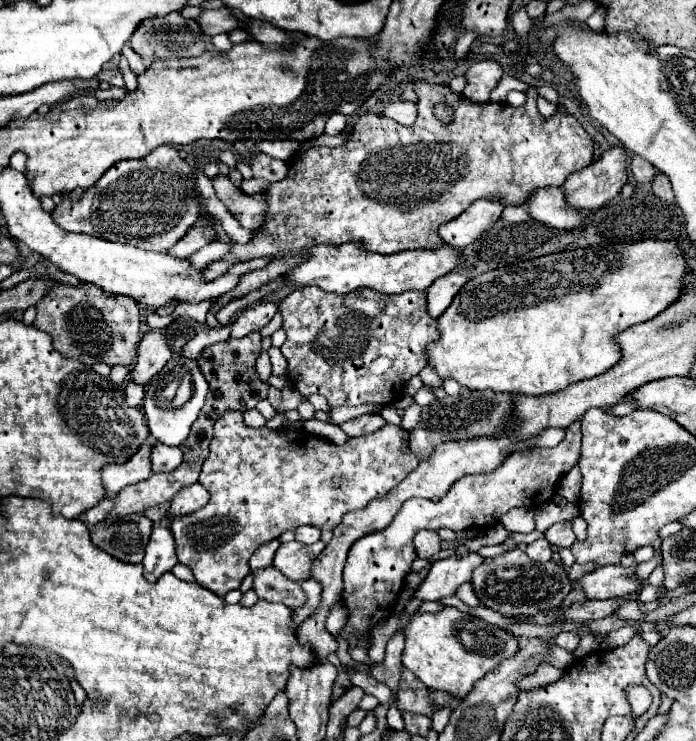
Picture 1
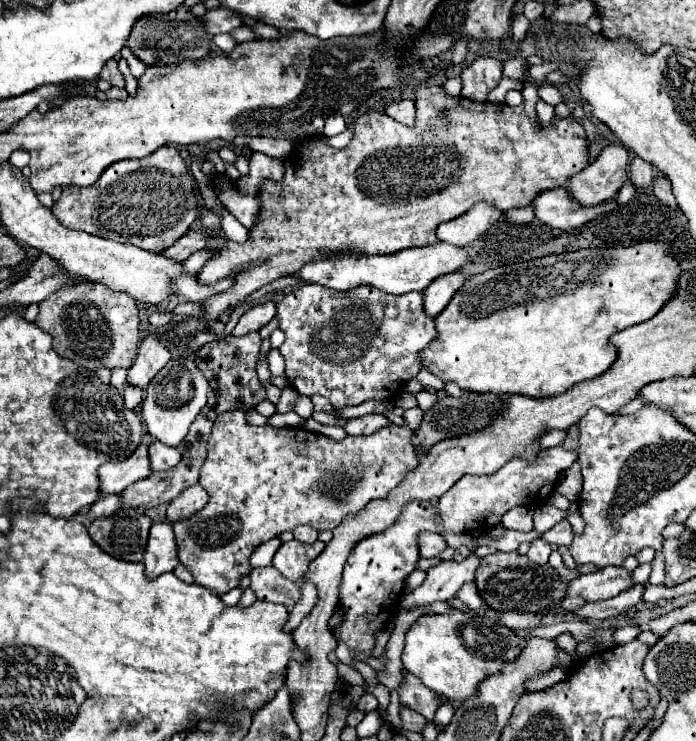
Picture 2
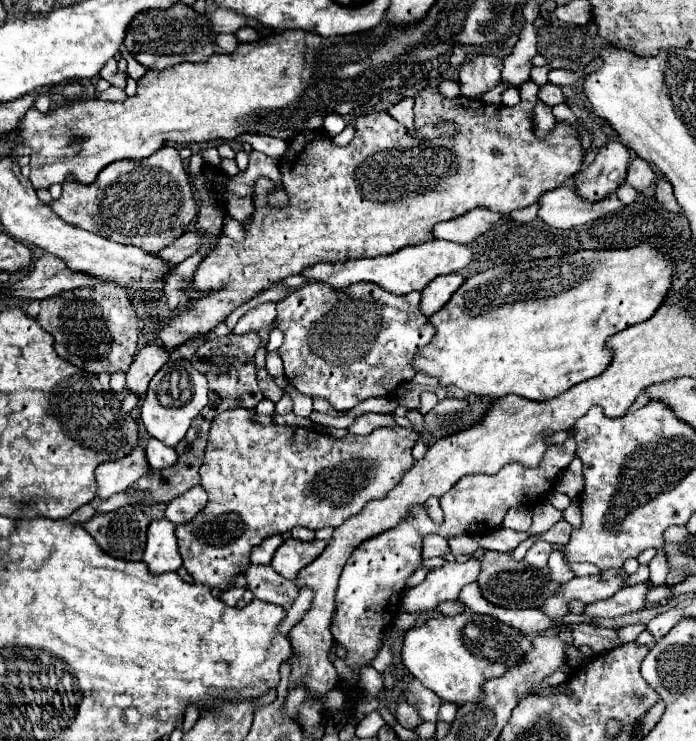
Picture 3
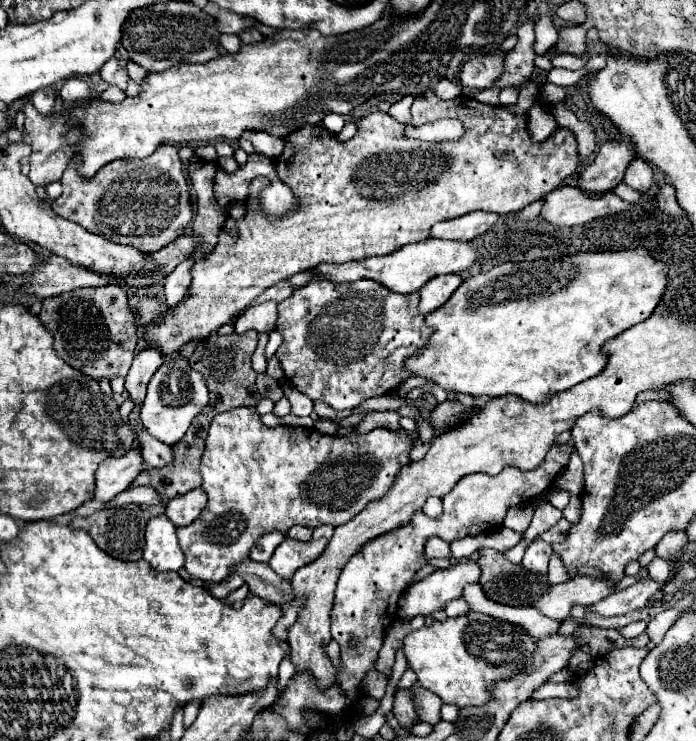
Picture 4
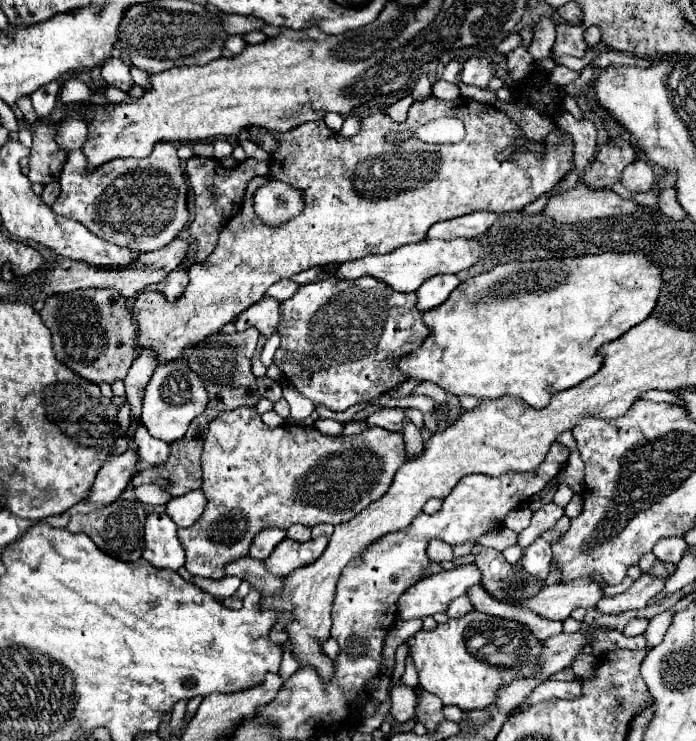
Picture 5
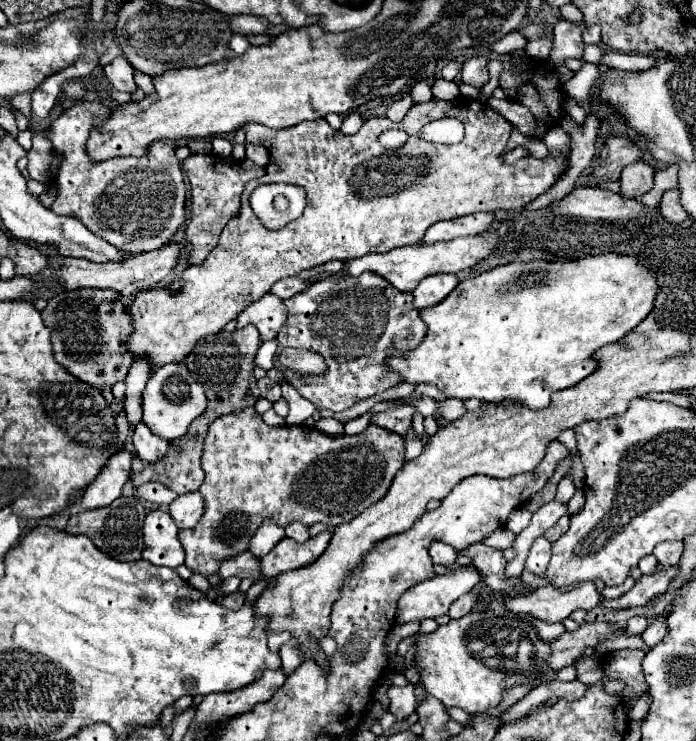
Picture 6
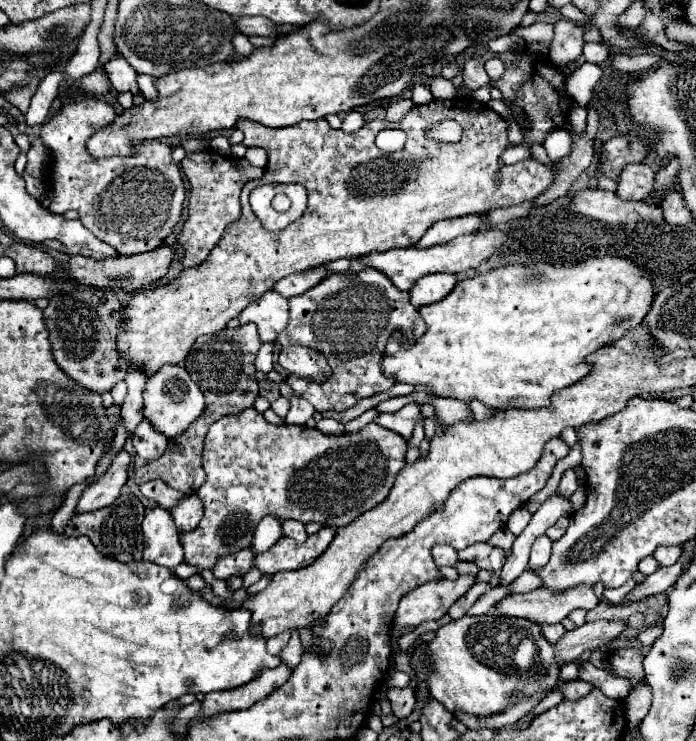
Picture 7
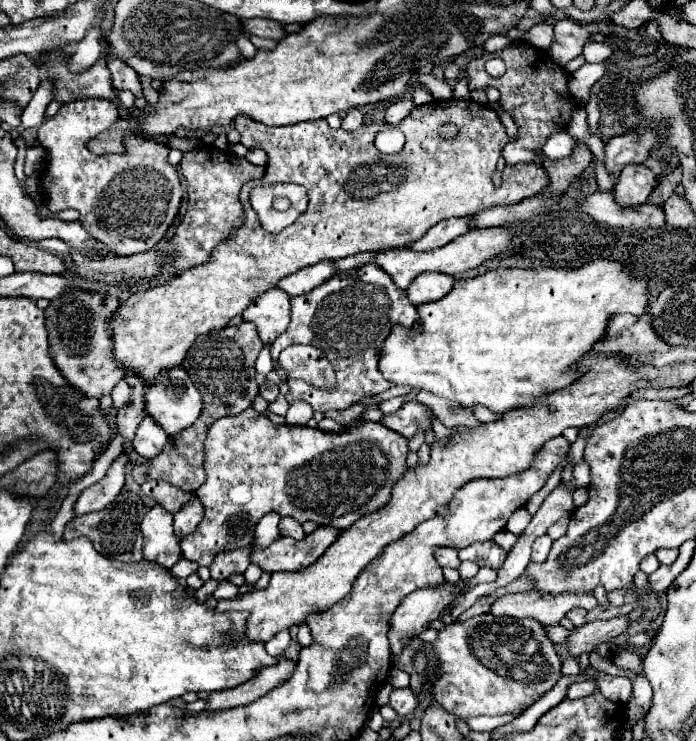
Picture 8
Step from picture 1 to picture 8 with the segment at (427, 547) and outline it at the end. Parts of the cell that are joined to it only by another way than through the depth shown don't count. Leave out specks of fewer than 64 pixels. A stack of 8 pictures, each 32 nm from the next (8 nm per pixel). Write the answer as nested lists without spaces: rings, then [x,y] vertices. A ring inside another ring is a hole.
[[[446,546],[436,550],[436,560],[442,568],[454,568],[454,570],[458,570],[462,564],[458,558],[458,552],[454,548],[446,548]]]

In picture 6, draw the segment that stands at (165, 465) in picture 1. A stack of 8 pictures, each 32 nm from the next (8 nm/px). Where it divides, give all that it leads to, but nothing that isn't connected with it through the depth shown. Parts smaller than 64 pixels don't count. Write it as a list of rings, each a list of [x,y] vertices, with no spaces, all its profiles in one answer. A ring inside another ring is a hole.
[[[140,422],[134,428],[134,448],[136,448],[136,454],[144,462],[156,462],[156,460],[164,458],[164,454],[168,450],[168,442],[164,438],[156,436],[144,422]]]

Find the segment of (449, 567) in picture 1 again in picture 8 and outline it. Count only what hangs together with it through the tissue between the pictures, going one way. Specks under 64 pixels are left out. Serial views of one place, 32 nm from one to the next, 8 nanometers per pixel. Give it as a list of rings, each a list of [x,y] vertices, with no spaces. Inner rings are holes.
[[[446,582],[444,588],[420,588],[412,594],[408,594],[400,606],[396,608],[396,612],[392,614],[390,620],[390,650],[392,656],[400,656],[404,650],[404,642],[420,636],[424,630],[428,630],[430,620],[438,618],[440,612],[452,602],[452,598],[460,592],[460,588],[466,582],[458,582],[458,584],[450,584]]]

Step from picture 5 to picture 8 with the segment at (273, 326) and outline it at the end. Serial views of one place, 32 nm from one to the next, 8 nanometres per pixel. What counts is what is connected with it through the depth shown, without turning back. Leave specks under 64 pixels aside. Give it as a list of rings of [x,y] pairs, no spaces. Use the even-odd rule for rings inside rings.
[[[272,288],[256,298],[244,312],[244,320],[254,322],[258,336],[264,344],[272,344],[286,328],[290,320],[290,294],[280,288]]]

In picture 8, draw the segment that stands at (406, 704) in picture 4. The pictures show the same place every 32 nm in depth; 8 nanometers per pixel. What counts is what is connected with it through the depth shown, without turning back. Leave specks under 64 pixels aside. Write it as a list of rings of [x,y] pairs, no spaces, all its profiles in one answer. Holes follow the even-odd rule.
[[[410,688],[404,690],[392,690],[390,694],[390,706],[400,714],[400,716],[408,716],[414,708],[416,708],[416,696],[412,694]]]

